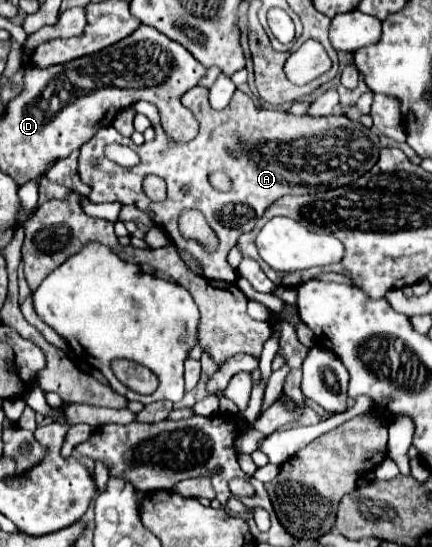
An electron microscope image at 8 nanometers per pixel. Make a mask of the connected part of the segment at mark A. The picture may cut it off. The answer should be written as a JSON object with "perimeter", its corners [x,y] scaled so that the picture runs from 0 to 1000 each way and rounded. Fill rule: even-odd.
{"perimeter":[[[470,159],[438,163],[419,177],[419,188],[461,221],[461,243],[447,258],[400,261],[373,232],[363,196],[322,185],[308,196],[317,207],[340,210],[354,225],[363,247],[359,258],[317,269],[303,254],[280,250],[266,236],[234,236],[188,269],[183,320],[201,338],[211,338],[211,353],[201,356],[211,371],[275,367],[285,375],[322,378],[326,386],[350,393],[363,415],[373,415],[410,452],[433,455],[470,484],[470,499],[484,510],[512,510],[525,517],[539,517],[549,510],[544,492],[525,481],[525,463],[563,426],[590,415],[590,404],[613,393],[613,382],[623,382],[632,367],[655,356],[706,356],[789,342],[845,320],[877,291],[877,247],[863,236],[813,221],[799,210],[683,214],[660,203],[595,199],[581,177],[572,177],[563,166],[544,166],[535,188],[521,199],[498,203],[484,192],[479,163]],[[248,261],[280,261],[303,269],[322,283],[326,298],[289,309],[252,294],[238,283]],[[525,269],[549,276],[553,287],[539,291],[521,276]],[[493,313],[516,313],[535,324],[535,353],[493,349],[479,331],[484,316]],[[340,320],[363,320],[387,335],[382,367],[359,371],[336,356],[326,335]],[[451,327],[461,335],[461,346],[451,346]],[[424,382],[461,382],[479,397],[479,408],[488,411],[488,419],[498,419],[498,430],[507,437],[498,459],[479,459],[465,444],[414,444],[410,397]]]}

